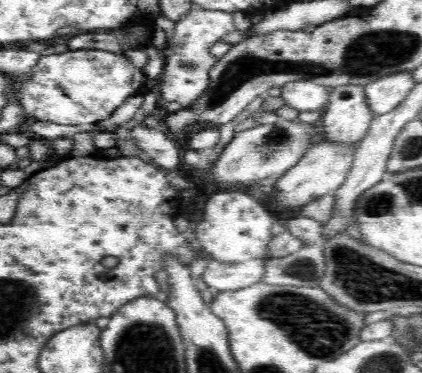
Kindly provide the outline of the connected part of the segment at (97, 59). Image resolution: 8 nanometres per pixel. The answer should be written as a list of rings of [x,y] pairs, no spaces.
[[[122,44],[122,50],[117,52],[111,52],[111,50],[75,50],[67,51],[67,53],[57,53],[57,55],[40,56],[39,61],[35,67],[31,68],[31,75],[18,87],[18,104],[23,108],[26,117],[35,117],[38,121],[53,121],[53,123],[59,123],[59,125],[81,125],[81,124],[97,124],[105,119],[108,119],[110,115],[121,107],[123,103],[127,101],[132,95],[139,95],[139,90],[146,83],[147,77],[141,70],[135,67],[135,64],[127,57],[126,52],[130,51],[126,44]]]

